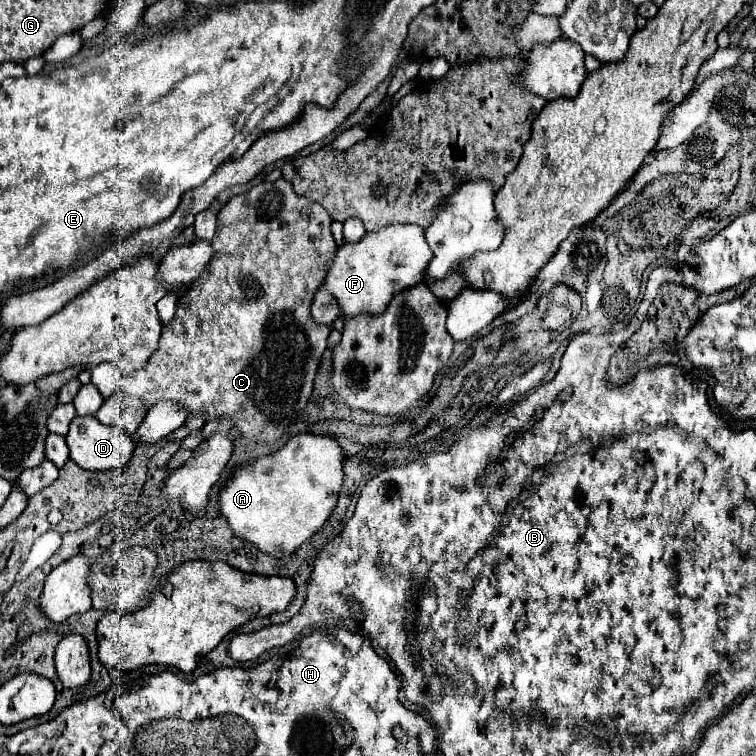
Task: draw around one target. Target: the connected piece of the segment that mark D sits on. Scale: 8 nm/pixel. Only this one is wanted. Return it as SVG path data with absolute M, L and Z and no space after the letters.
M85 415L85 417L75 417L71 423L71 429L65 437L69 451L71 451L71 459L81 465L83 469L91 469L91 471L109 471L109 469L121 469L129 463L133 451L135 451L135 441L121 433L117 427L113 425L103 425L95 415Z

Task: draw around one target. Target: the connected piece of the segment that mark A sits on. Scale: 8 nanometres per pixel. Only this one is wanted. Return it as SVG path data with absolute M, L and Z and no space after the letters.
M311 433L295 435L279 451L241 465L237 475L219 491L219 511L233 535L239 535L239 539L253 543L259 551L269 555L289 555L315 535L333 513L343 481L343 459L343 451L333 437Z

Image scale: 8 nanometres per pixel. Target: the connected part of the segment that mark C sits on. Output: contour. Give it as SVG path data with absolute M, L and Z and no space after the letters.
M279 179L275 183L263 181L263 183L255 185L249 193L231 197L217 215L217 233L215 233L215 237L211 241L211 247L213 247L211 263L207 265L203 275L199 275L199 279L195 279L195 283L191 283L191 287L187 287L187 291L179 297L173 321L163 325L157 351L149 357L149 361L147 361L147 365L143 369L139 369L131 377L127 377L125 395L141 399L145 403L145 407L153 407L159 401L179 401L179 403L183 403L187 407L187 411L191 415L205 415L205 419L227 417L227 419L231 419L235 423L235 429L231 433L225 433L225 431L219 429L217 433L223 433L232 438L236 437L237 432L239 432L241 433L241 439L245 443L249 443L249 441L263 441L263 443L277 441L287 431L291 421L307 405L307 401L311 397L311 391L313 391L313 379L317 375L321 355L327 349L327 337L331 335L331 327L323 325L323 323L315 323L311 319L311 313L309 313L313 295L317 293L317 289L325 281L325 275L329 271L329 263L335 257L335 243L331 239L329 225L331 225L331 217L327 215L327 211L319 203L311 203L309 199L297 195L293 191L291 183L285 181L285 179Z

